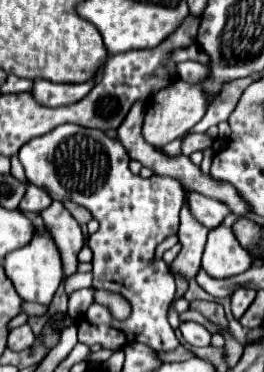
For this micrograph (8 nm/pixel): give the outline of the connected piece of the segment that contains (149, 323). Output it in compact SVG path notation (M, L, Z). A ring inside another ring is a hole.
M74 123L60 125L48 135L28 141L18 151L18 159L32 185L42 187L56 201L84 205L94 219L100 221L100 229L88 237L88 245L94 251L92 287L116 291L132 305L128 321L116 321L106 307L90 305L84 317L76 321L78 341L88 347L100 343L114 351L130 341L144 343L158 353L180 347L166 317L168 305L176 295L176 283L168 265L164 261L154 261L154 249L166 237L178 233L184 201L180 183L162 175L152 175L150 179L134 175L128 169L130 157L120 141L106 137L100 129L88 129Z

